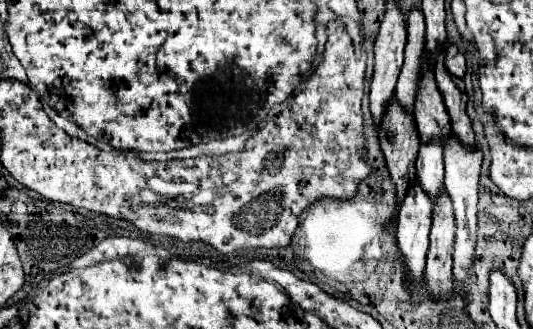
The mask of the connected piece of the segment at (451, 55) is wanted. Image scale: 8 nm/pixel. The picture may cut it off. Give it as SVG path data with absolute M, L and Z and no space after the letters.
M449 44L445 48L445 68L449 74L457 76L457 78L463 78L465 70L467 70L467 64L465 64L465 56L459 52L457 46Z

